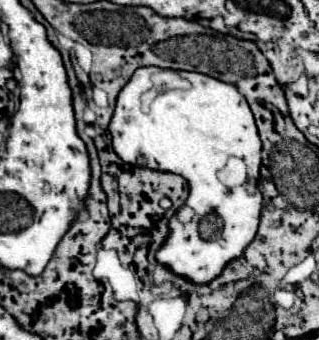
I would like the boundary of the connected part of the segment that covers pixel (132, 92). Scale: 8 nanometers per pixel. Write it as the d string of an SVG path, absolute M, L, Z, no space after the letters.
M140 67L118 95L114 117L110 121L110 133L116 155L128 165L176 173L188 181L190 195L186 199L186 205L194 209L194 217L188 223L180 223L176 219L168 223L170 237L166 237L162 249L158 249L156 261L166 265L166 269L170 269L172 273L178 273L178 277L186 277L186 281L194 281L196 285L206 285L212 279L216 279L232 259L238 259L244 253L244 249L250 245L250 241L256 235L260 209L262 209L260 191L250 191L248 185L226 187L218 181L216 173L220 167L224 167L226 159L234 155L244 159L244 163L248 165L248 179L256 181L262 163L260 157L262 141L258 137L252 111L246 99L242 97L242 93L238 93L234 85L202 73L188 73L188 79L190 82L181 78L179 71L176 70Z

